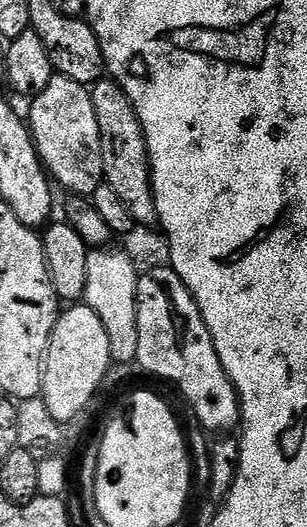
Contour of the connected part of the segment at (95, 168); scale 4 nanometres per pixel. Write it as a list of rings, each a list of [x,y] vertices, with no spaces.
[[[56,74],[51,84],[36,99],[30,100],[31,119],[29,115],[29,130],[32,139],[35,140],[35,149],[39,152],[39,161],[43,164],[48,176],[56,184],[60,183],[65,190],[71,191],[75,197],[90,197],[95,190],[105,182],[103,177],[103,154],[101,153],[101,141],[99,140],[99,126],[93,109],[91,92],[86,86],[69,77]]]

